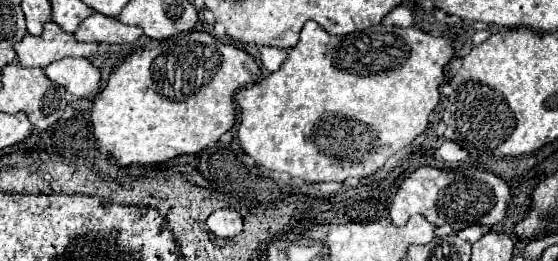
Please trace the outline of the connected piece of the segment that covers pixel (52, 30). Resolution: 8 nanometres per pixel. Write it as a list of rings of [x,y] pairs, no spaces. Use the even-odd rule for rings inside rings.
[[[54,22],[44,24],[40,36],[26,34],[16,46],[16,58],[20,66],[28,68],[46,68],[48,64],[72,56],[72,58],[90,58],[96,50],[96,42],[76,42],[76,38],[60,30]]]

